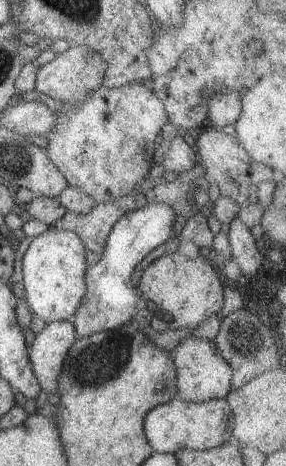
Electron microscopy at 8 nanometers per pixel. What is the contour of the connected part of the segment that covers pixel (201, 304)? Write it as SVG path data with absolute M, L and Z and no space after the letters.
M177 251L167 252L144 268L137 290L142 298L155 303L156 314L167 319L170 329L191 330L223 306L223 287L217 274L218 271L200 257L190 259Z

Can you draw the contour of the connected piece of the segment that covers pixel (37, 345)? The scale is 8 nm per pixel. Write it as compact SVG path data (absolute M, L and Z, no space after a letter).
M51 321L45 324L41 332L35 334L35 338L31 344L31 352L29 352L30 365L33 374L39 383L43 392L49 394L49 400L53 398L51 392L58 392L58 378L60 377L61 367L65 360L65 355L69 347L77 340L74 326L70 322Z

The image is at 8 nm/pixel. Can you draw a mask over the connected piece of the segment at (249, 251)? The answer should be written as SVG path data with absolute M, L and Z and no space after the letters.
M235 215L229 222L228 243L231 254L235 258L241 274L246 278L253 276L261 264L262 256L255 247L253 236L249 229Z

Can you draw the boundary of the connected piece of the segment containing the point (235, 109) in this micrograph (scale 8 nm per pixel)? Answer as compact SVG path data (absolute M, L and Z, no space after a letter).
M217 91L208 100L207 117L215 128L234 124L238 119L241 103L239 91Z

